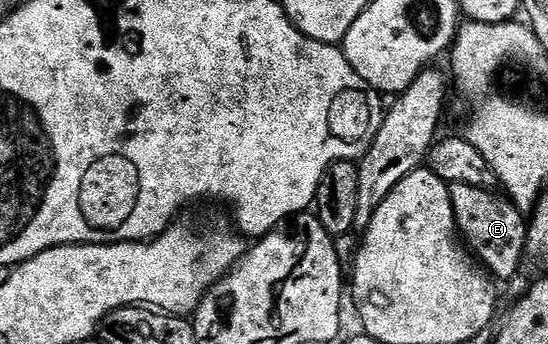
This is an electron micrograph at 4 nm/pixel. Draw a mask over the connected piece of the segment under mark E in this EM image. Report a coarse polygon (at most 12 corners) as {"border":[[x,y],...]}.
{"border":[[450,186],[460,238],[494,280],[518,274],[527,219],[488,187]]}

